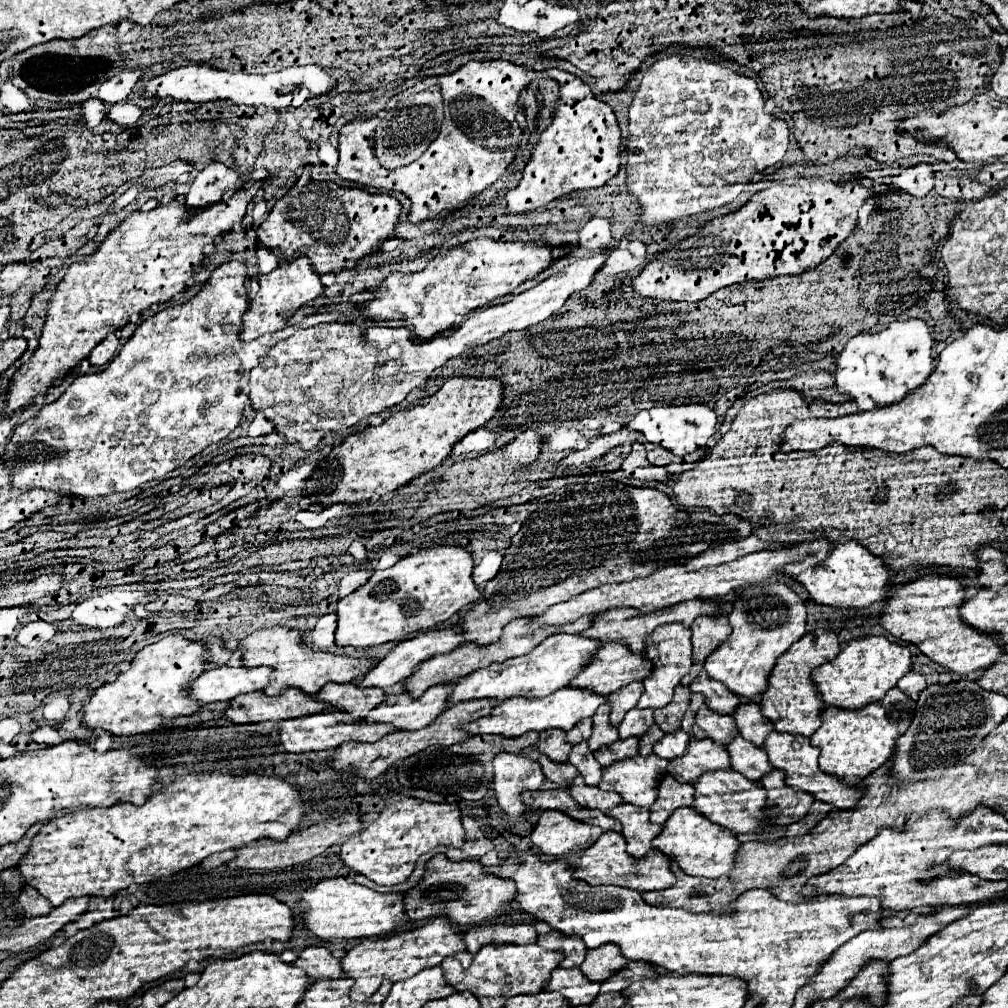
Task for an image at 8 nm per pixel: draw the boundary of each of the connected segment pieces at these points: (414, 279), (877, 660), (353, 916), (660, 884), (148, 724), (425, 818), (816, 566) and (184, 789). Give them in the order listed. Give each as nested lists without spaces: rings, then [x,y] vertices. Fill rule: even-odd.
[[[482,236],[436,256],[418,274],[390,274],[374,292],[376,298],[362,306],[362,312],[370,320],[406,320],[420,340],[430,340],[460,324],[464,314],[512,294],[518,284],[536,278],[552,262],[548,242],[496,242]]]
[[[866,636],[850,640],[834,660],[816,668],[812,672],[812,682],[828,706],[856,710],[870,702],[882,700],[908,670],[910,650],[906,646],[894,644],[884,636]]]
[[[346,878],[320,880],[300,894],[304,926],[320,940],[352,940],[382,936],[398,926],[404,918],[402,894],[380,894]]]
[[[602,832],[602,836],[582,852],[580,866],[574,870],[576,880],[584,880],[590,886],[612,884],[622,888],[632,888],[638,892],[650,890],[666,890],[676,884],[676,876],[670,870],[670,858],[664,856],[660,850],[650,850],[644,858],[634,858],[626,852],[626,842],[620,832]]]
[[[178,632],[144,646],[132,660],[128,672],[120,674],[116,682],[100,686],[84,702],[82,724],[90,730],[108,730],[114,736],[134,736],[156,730],[162,720],[194,714],[200,706],[186,696],[186,688],[190,680],[194,680],[208,668],[202,660],[204,650],[204,644],[190,642]]]
[[[394,794],[386,800],[386,806],[376,822],[372,822],[366,830],[350,836],[342,844],[340,858],[356,874],[370,878],[376,884],[390,886],[408,880],[416,860],[422,854],[434,850],[436,846],[458,848],[462,846],[462,840],[464,840],[464,828],[460,822],[460,808],[456,804],[448,802],[434,804],[412,796]]]
[[[856,540],[836,544],[836,548],[832,548],[832,554],[824,560],[804,558],[802,562],[794,562],[782,568],[784,574],[800,582],[810,592],[816,604],[842,606],[842,608],[868,608],[878,600],[886,600],[890,594],[888,568],[882,564],[882,558],[872,556]]]
[[[204,772],[180,776],[172,784],[152,792],[144,806],[116,804],[116,808],[90,808],[78,810],[50,820],[34,836],[30,848],[18,862],[18,872],[24,876],[26,886],[34,888],[40,896],[60,906],[64,900],[80,896],[114,896],[130,884],[144,884],[162,876],[172,876],[178,870],[200,864],[206,856],[240,848],[248,842],[270,838],[276,842],[286,840],[302,820],[300,792],[282,778],[268,778],[258,774],[230,776],[220,772]]]

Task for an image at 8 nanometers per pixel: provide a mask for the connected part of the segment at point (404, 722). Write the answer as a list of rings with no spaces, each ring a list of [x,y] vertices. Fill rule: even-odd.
[[[454,682],[440,684],[436,688],[430,688],[424,692],[422,698],[414,700],[408,694],[396,694],[388,696],[380,706],[370,710],[362,720],[364,722],[388,722],[394,726],[394,730],[420,730],[426,724],[430,724],[446,704],[446,698],[450,696],[454,688]]]

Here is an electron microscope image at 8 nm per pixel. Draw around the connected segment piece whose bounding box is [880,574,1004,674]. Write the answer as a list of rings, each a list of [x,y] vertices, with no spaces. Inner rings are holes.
[[[926,574],[908,584],[892,588],[890,600],[880,614],[880,626],[898,640],[916,644],[918,650],[936,664],[946,666],[956,674],[968,674],[976,668],[988,668],[988,664],[994,664],[1004,649],[996,635],[974,632],[974,628],[966,628],[966,624],[958,620],[960,606],[956,604],[956,590],[962,590],[956,578],[938,574]]]

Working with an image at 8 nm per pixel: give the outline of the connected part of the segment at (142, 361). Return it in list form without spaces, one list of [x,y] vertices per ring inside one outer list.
[[[230,260],[230,262],[220,264],[212,272],[212,276],[206,280],[206,284],[202,286],[202,290],[192,300],[188,300],[184,304],[168,306],[162,312],[154,314],[152,318],[144,320],[136,328],[134,336],[124,344],[124,348],[116,356],[116,360],[112,360],[108,364],[106,370],[102,370],[98,374],[84,374],[84,376],[76,378],[68,386],[68,390],[56,402],[44,406],[36,418],[20,424],[16,428],[14,436],[10,438],[10,442],[6,444],[6,452],[2,456],[2,462],[12,470],[12,484],[14,484],[14,488],[54,490],[54,492],[62,492],[62,496],[70,496],[70,498],[96,498],[96,496],[108,496],[108,494],[114,494],[114,492],[128,492],[128,490],[134,490],[134,488],[142,486],[144,482],[162,478],[164,474],[168,474],[168,472],[184,466],[192,456],[200,454],[206,446],[224,440],[238,426],[238,422],[242,418],[242,412],[244,412],[244,406],[246,406],[246,400],[248,400],[248,374],[258,364],[258,358],[262,354],[266,354],[278,340],[290,337],[299,329],[298,324],[287,326],[284,330],[280,330],[280,332],[274,332],[274,334],[256,338],[252,342],[242,342],[238,338],[240,324],[242,324],[242,314],[248,310],[248,292],[246,292],[246,286],[244,286],[246,274],[248,272],[246,272],[246,266],[242,262]]]

